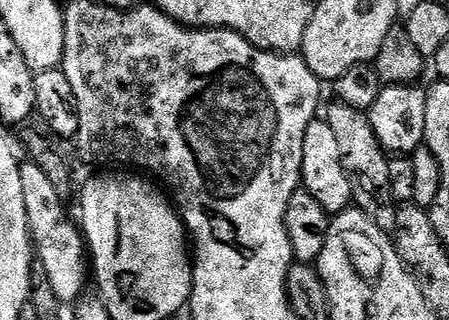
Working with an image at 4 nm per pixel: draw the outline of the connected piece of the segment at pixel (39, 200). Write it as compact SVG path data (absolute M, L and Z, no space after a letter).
M30 161L24 162L19 172L21 173L21 189L25 193L25 213L31 230L34 254L41 261L41 265L45 265L49 285L53 285L53 293L57 293L60 304L74 304L84 294L83 286L86 285L87 279L89 283L89 255L85 250L85 240L80 228L76 224L74 227L66 219L64 200L55 186L45 177L45 173L41 173L38 165Z

